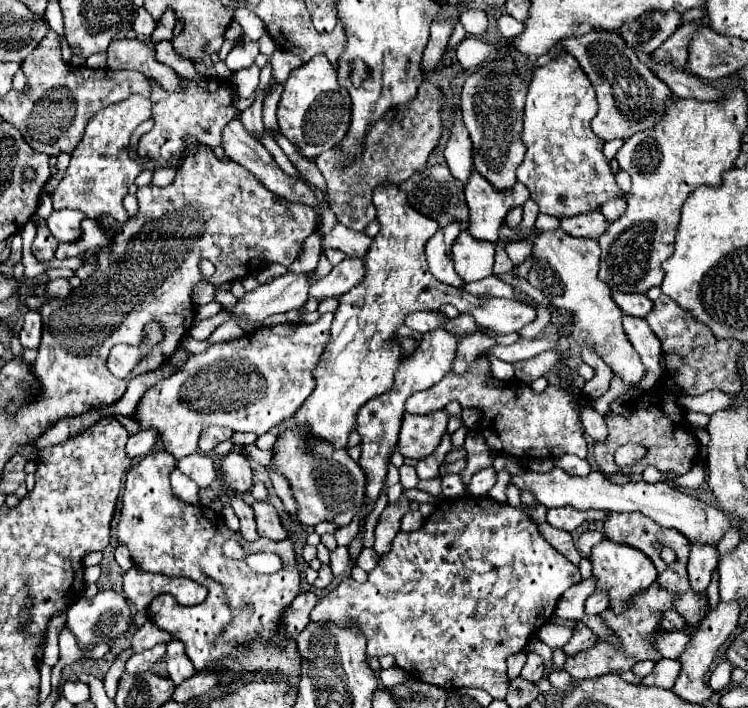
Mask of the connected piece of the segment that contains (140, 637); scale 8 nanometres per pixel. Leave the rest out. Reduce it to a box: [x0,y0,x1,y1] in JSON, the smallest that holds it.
[132,620,172,652]

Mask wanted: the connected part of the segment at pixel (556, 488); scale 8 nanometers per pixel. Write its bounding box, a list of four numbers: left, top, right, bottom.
[512,470,732,542]

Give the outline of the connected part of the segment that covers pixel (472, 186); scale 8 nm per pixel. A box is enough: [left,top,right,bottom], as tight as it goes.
[464,168,530,242]

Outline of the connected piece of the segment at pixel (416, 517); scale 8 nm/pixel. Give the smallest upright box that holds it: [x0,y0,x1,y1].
[402,512,424,530]

